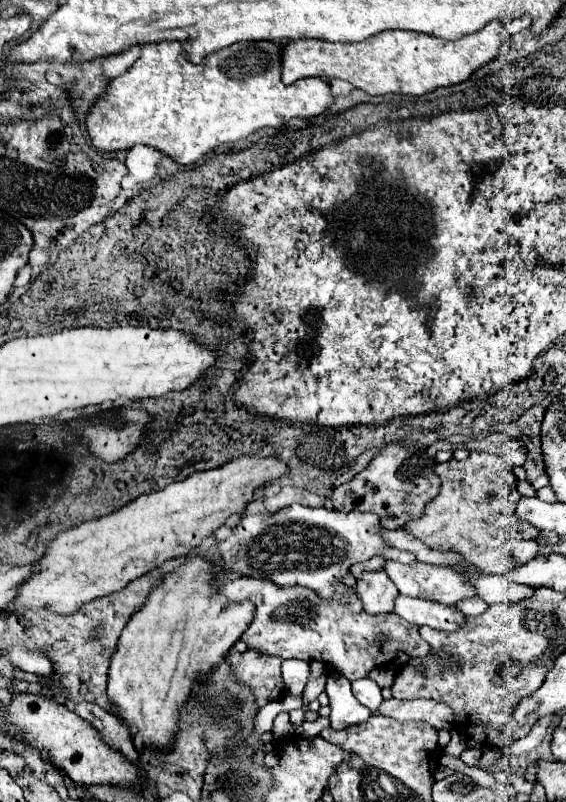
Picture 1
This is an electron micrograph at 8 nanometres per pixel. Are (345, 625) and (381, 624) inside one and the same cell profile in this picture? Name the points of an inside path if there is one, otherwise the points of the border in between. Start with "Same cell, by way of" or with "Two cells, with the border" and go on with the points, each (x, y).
Same cell, by way of (363, 628)

